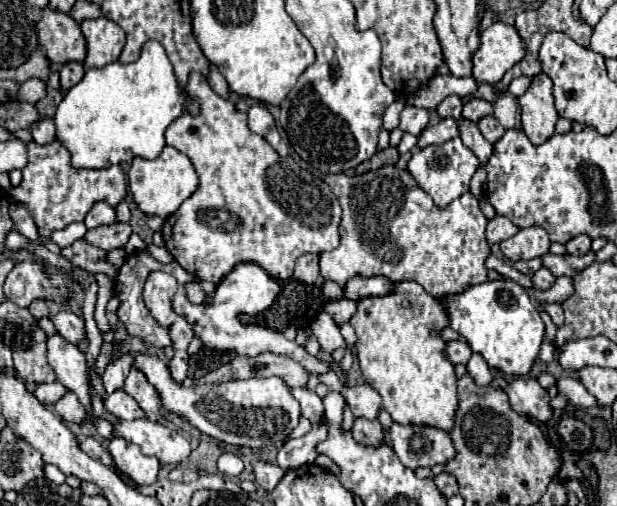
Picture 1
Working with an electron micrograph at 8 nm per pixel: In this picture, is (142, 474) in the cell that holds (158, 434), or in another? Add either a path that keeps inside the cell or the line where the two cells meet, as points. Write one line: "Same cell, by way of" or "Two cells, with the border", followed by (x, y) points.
Two cells, with the border (113, 436), (123, 437), (126, 441), (138, 444), (144, 455), (158, 458), (161, 465)

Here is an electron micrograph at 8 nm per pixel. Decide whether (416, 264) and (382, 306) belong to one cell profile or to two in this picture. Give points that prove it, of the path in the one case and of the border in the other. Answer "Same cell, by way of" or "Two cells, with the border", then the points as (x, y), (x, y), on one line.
Two cells, with the border (395, 284), (403, 283), (404, 281), (415, 281), (430, 295), (441, 300)

